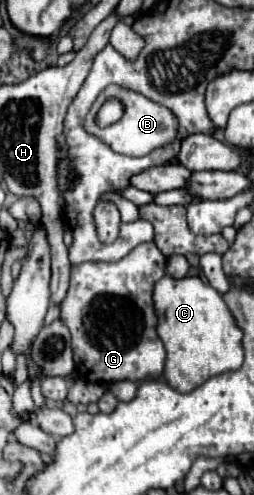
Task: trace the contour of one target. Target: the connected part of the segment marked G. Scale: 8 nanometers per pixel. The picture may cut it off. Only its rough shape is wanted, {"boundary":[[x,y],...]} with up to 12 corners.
{"boundary":[[150,243],[72,265],[60,319],[86,381],[164,371]]}

